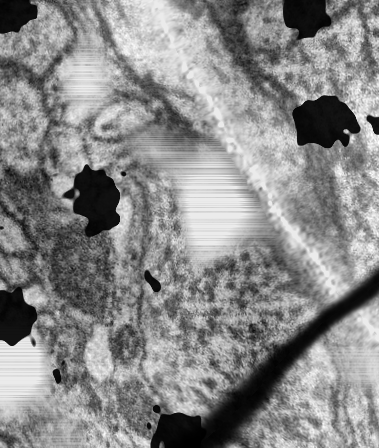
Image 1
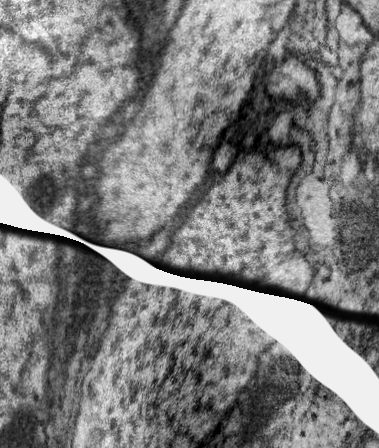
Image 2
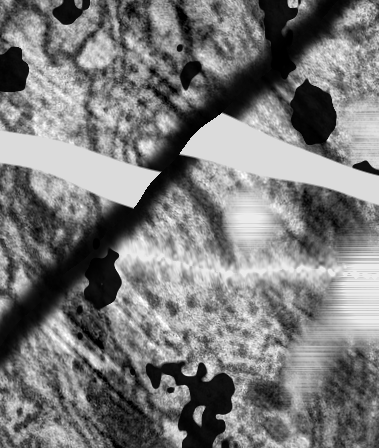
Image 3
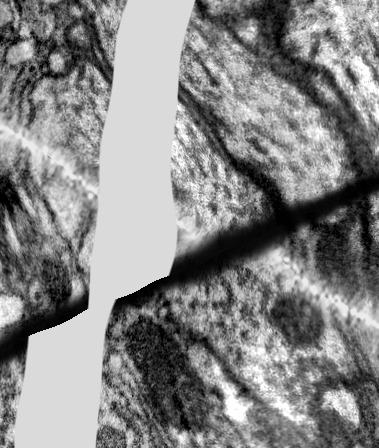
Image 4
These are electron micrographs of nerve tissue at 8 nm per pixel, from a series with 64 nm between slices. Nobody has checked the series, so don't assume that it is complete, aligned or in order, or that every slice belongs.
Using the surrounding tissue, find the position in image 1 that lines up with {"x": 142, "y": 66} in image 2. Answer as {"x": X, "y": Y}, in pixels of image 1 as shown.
{"x": 254, "y": 57}

